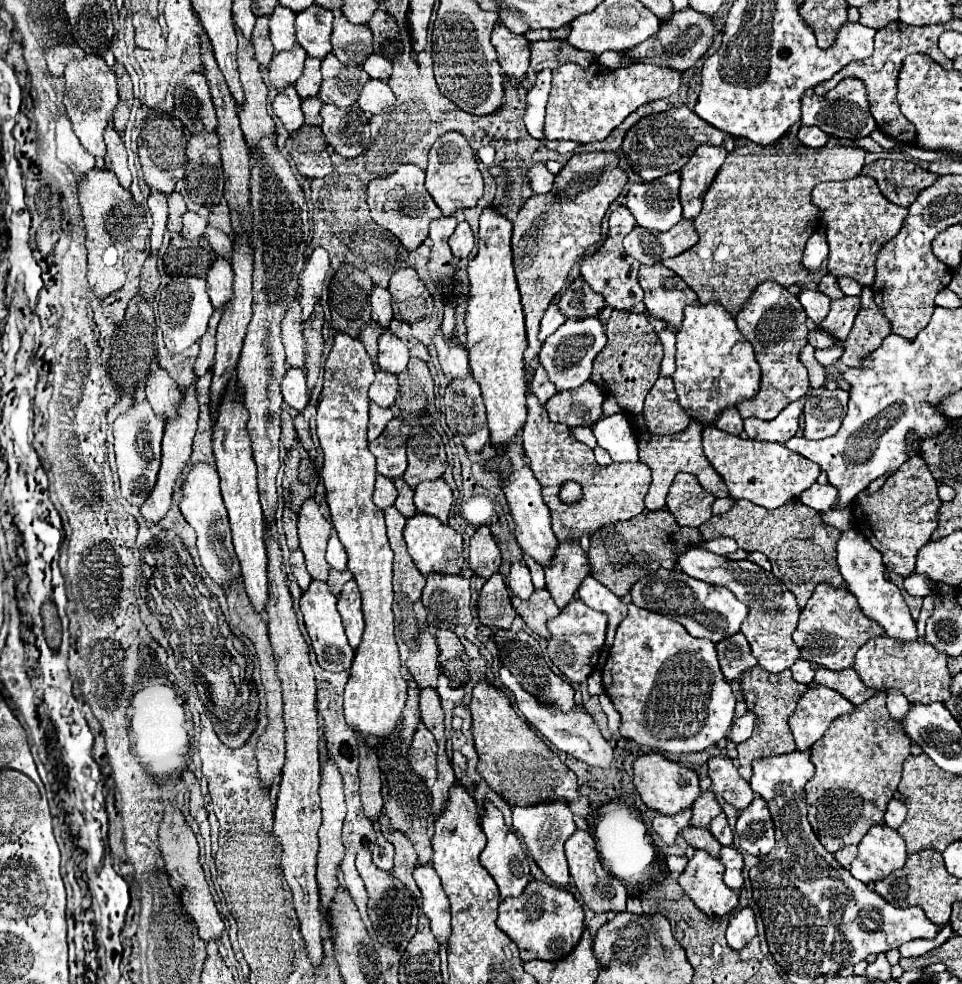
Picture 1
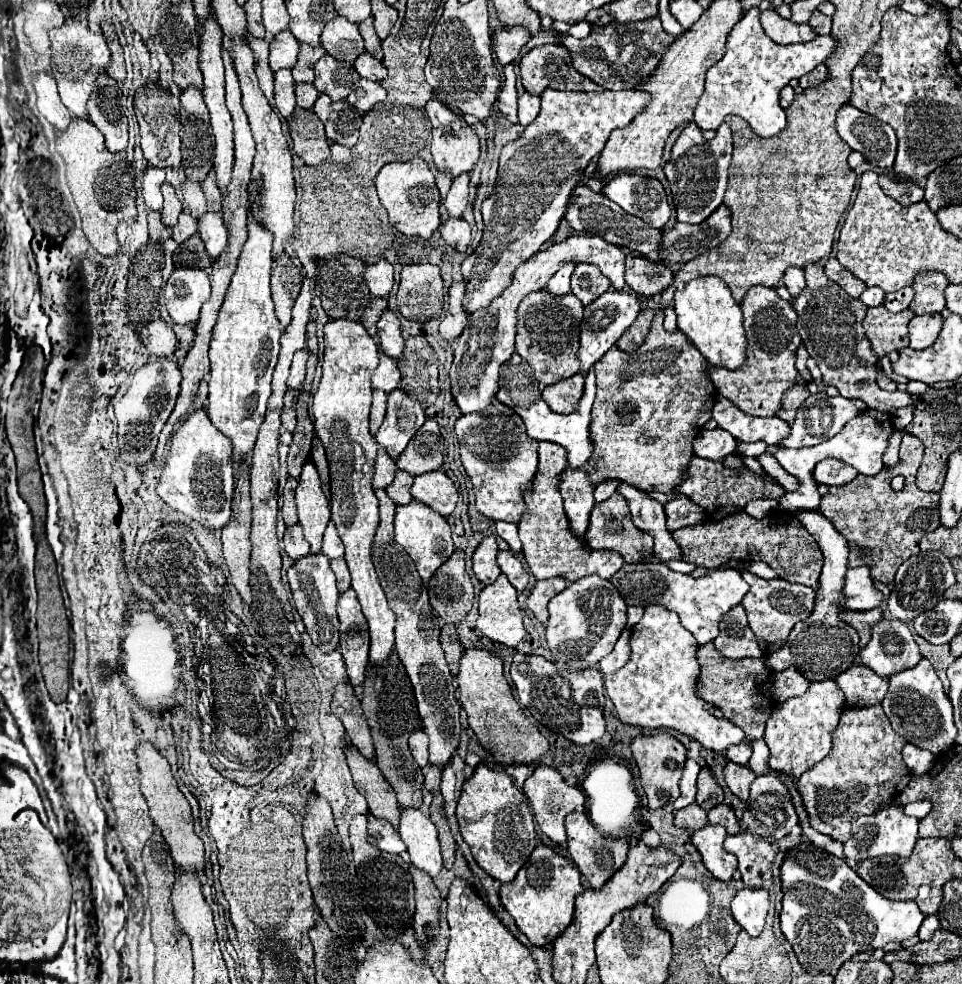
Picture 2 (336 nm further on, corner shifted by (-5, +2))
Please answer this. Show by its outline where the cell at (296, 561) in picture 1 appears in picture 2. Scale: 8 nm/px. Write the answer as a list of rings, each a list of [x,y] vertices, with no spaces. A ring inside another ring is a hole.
[[[294,525],[294,527],[286,529],[284,551],[288,553],[288,557],[292,561],[298,561],[298,559],[302,559],[302,557],[306,557],[310,553],[310,545],[306,543],[306,539],[302,535],[302,527],[300,525]]]

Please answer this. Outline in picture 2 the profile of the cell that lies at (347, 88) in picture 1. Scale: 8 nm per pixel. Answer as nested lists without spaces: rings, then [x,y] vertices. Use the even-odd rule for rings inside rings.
[[[324,55],[314,65],[314,73],[314,87],[318,89],[318,93],[326,93],[332,101],[344,101],[352,91],[352,85],[360,79],[352,63],[338,61],[330,55]]]

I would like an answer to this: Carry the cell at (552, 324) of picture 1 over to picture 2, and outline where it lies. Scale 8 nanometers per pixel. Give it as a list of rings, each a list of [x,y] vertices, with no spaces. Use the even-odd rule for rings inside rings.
[[[572,263],[560,267],[560,269],[552,275],[552,279],[548,281],[548,287],[546,287],[546,289],[552,291],[554,297],[568,295],[568,293],[570,293],[570,275],[572,275],[572,271],[574,271],[574,265],[572,265]]]

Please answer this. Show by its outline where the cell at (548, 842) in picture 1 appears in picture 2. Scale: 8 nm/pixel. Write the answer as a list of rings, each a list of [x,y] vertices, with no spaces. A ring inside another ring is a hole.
[[[538,765],[534,769],[534,773],[526,779],[524,783],[524,795],[528,797],[528,803],[530,803],[530,809],[532,809],[532,815],[534,819],[538,821],[540,829],[544,835],[550,837],[550,841],[554,845],[564,845],[566,843],[566,829],[564,829],[564,817],[576,809],[582,809],[584,807],[584,793],[578,789],[578,787],[570,787],[558,771],[554,771],[552,767],[546,767],[546,765]]]

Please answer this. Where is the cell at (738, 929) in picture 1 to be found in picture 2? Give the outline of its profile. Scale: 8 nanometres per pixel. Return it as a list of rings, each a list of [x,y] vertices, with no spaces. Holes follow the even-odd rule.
[[[742,889],[732,901],[732,917],[750,935],[758,937],[764,929],[768,913],[768,891],[766,889]]]

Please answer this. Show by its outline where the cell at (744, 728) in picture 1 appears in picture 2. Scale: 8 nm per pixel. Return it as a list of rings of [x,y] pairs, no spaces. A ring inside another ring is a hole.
[[[742,741],[738,745],[732,745],[732,747],[726,749],[726,757],[730,761],[734,761],[734,763],[740,763],[740,765],[746,765],[748,759],[750,759],[750,755],[752,755],[752,749],[750,749],[750,745],[746,741]]]

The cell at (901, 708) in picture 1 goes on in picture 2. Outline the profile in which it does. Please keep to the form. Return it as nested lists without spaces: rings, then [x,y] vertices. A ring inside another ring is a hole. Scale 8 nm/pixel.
[[[882,619],[872,627],[872,641],[860,651],[862,665],[868,665],[880,677],[888,679],[890,673],[912,669],[922,659],[914,637],[898,619]]]

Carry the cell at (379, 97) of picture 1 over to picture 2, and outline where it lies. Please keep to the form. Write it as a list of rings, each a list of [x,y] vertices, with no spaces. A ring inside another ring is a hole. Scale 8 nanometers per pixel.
[[[360,79],[354,83],[352,93],[348,95],[348,103],[354,105],[360,113],[368,113],[368,111],[372,111],[374,105],[382,103],[386,97],[388,97],[388,93],[382,89],[380,83]]]

